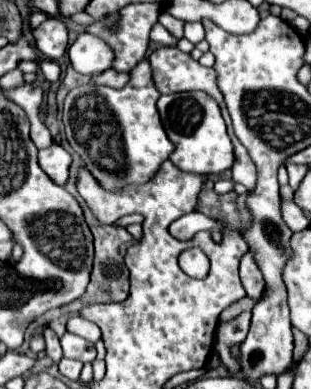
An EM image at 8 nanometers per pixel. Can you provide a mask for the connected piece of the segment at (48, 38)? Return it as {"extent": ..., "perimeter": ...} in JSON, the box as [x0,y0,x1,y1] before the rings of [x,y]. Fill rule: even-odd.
{"extent":[33,17,68,59],"perimeter":[[[57,17],[45,20],[33,31],[34,46],[49,59],[59,59],[65,55],[68,36],[65,21]]]}

